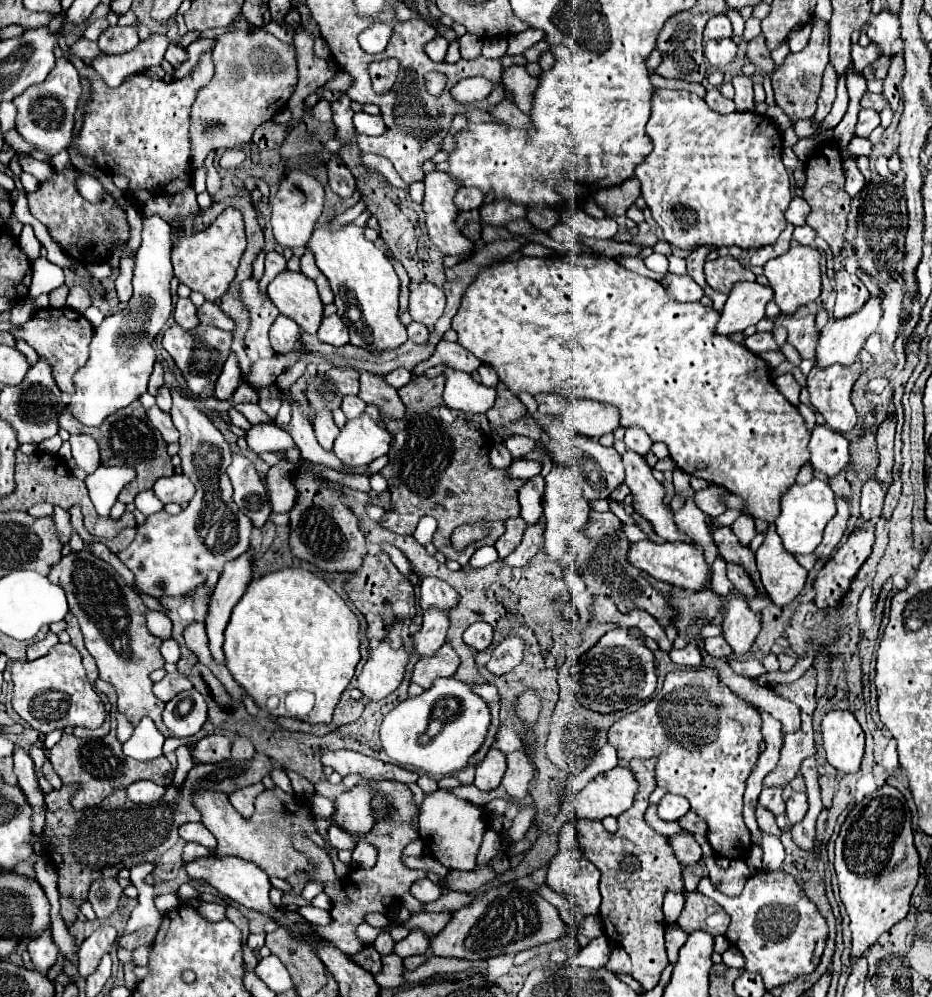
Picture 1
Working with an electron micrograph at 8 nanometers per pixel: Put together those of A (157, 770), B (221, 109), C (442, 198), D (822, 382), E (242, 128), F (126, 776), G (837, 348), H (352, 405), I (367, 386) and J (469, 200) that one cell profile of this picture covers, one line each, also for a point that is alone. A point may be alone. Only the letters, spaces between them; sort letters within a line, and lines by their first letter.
A F
B E
C
D
G
H
I
J

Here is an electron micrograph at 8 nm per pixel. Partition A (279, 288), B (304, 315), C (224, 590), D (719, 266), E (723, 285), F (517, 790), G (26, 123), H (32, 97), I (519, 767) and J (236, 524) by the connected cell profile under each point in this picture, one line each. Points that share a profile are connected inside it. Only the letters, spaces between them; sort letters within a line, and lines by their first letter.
A B
C
D E
F I
G H
J

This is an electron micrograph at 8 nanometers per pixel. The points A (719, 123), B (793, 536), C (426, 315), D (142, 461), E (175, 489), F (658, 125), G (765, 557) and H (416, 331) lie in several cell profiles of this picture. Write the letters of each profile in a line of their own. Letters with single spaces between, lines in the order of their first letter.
A F
B
C
D
E
G
H

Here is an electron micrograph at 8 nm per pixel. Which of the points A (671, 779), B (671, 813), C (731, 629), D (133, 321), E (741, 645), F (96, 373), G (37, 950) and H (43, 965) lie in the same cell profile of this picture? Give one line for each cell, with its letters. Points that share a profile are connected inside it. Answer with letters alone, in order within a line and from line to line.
A
B
C E
D F
G H

